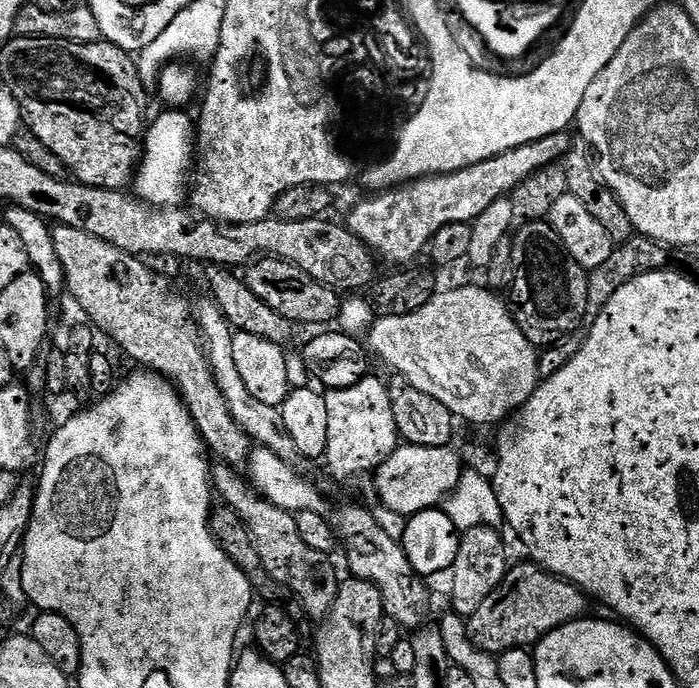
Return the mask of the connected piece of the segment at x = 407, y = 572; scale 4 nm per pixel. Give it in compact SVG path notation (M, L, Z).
M348 504L345 508L340 508L334 515L334 527L339 543L342 545L342 552L348 555L348 568L353 577L358 580L365 580L374 586L378 586L378 590L382 594L382 602L384 603L385 617L394 619L400 624L401 629L415 630L429 619L428 616L428 588L425 577L416 573L414 566L410 566L410 562L404 553L403 543L394 538L390 538L390 534L386 534L386 530L382 530L382 526L378 526L375 511L367 512L364 508L359 508L356 504Z

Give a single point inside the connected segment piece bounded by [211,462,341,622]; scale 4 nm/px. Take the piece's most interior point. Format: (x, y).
(306, 572)

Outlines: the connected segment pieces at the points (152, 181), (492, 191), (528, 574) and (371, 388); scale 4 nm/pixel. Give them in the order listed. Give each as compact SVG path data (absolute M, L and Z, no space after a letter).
M164 110L156 121L149 123L142 140L142 155L134 172L135 195L153 206L180 206L185 203L186 189L190 184L190 169L194 164L194 120L184 110Z
M567 131L555 132L546 138L538 138L534 142L526 142L526 146L518 146L514 150L506 150L486 162L478 162L469 168L463 168L457 172L444 172L440 176L425 176L413 180L403 186L397 186L391 190L381 191L373 200L364 200L346 219L347 228L356 235L360 241L371 250L381 261L389 260L392 266L408 266L420 251L429 247L430 241L442 226L450 226L454 222L471 224L496 200L505 199L516 187L530 178L539 168L545 168L551 164L560 164L570 147L569 133Z
M535 562L527 563L513 563L508 573L502 578L498 590L494 590L494 594L490 594L490 598L486 598L486 602L482 602L482 606L478 606L478 610L474 610L474 614L467 617L470 638L474 646L478 646L483 652L499 654L515 648L531 649L540 643L542 637L549 636L555 628L561 628L564 624L579 620L587 613L584 611L590 603L589 597L577 584L571 584L569 580L563 580L562 577L547 572Z
M375 374L363 376L354 386L333 388L323 393L326 402L326 415L330 417L330 434L324 451L328 468L336 476L360 476L363 472L371 473L379 468L383 460L398 446L398 433L394 422L394 410L390 406L390 394L387 383L379 380Z

